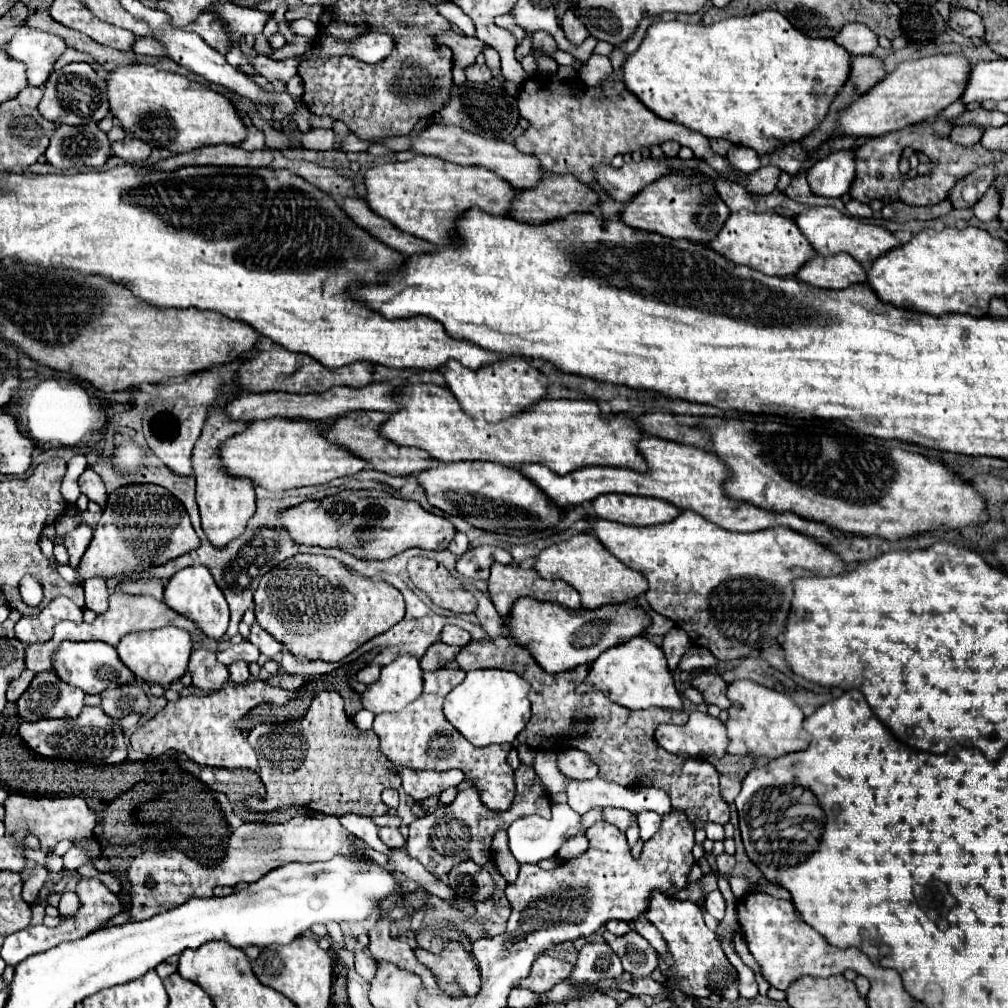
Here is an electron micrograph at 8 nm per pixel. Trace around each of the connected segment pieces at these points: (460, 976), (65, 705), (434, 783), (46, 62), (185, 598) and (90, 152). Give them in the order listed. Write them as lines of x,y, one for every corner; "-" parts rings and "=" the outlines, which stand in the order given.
446,941
440,953
416,951
418,961
422,961
438,979
444,983
458,983
462,993
468,997
478,995
480,991
480,973
478,967
460,941
=
54,671
34,677
30,689
18,699
18,715
26,721
48,717
78,717
84,707
84,691
62,681
=
400,767
402,787
414,799
426,799
430,795
440,795
444,789
452,785
460,785
464,781
464,773
458,769
450,771
414,771
=
20,27
4,51
10,59
24,63
28,85
40,87
46,83
54,61
64,53
64,49
66,45
60,37
=
192,565
192,567
186,567
182,571
178,571
166,585
164,589
164,603
174,609
176,613
184,615
186,619
194,621
196,627
208,637
208,639
214,639
214,641
220,641
220,637
226,633
228,629
228,605
226,605
226,599
222,595
222,591
216,587
210,571
204,567
204,565
=
96,123
86,125
58,125
46,149
46,161
56,169
76,169
82,165
100,167
110,157
110,143
106,133

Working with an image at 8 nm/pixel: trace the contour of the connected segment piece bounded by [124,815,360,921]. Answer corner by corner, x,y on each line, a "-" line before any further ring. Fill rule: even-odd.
294,817
282,825
274,823
244,823
234,829
228,839
226,855
214,865
200,865
196,859
186,857
182,851
144,851
134,857
130,867
124,871
126,881
130,883
130,915
132,921
142,921
154,913
166,911
170,905
182,903
186,897
210,897
216,885
238,885
254,883
266,871
282,867
286,863
310,863
310,861
328,861
334,855
360,855
352,851
352,837
340,825
338,817
-
152,877
154,885
146,887
146,879

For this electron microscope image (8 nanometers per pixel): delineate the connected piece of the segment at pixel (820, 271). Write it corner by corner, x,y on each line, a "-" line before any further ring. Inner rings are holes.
838,253
828,257
812,257
798,269
796,277
820,289
846,289
854,283
864,283
866,271
850,255

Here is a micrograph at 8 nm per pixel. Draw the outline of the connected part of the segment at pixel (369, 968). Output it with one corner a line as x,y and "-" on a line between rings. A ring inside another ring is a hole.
364,953
356,955
356,973
366,981
372,983
374,975
376,975
376,961

